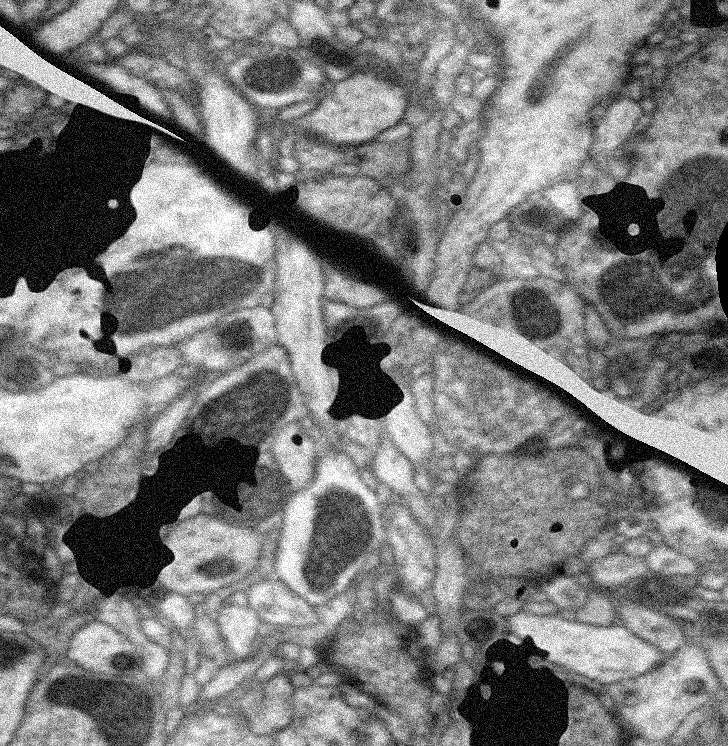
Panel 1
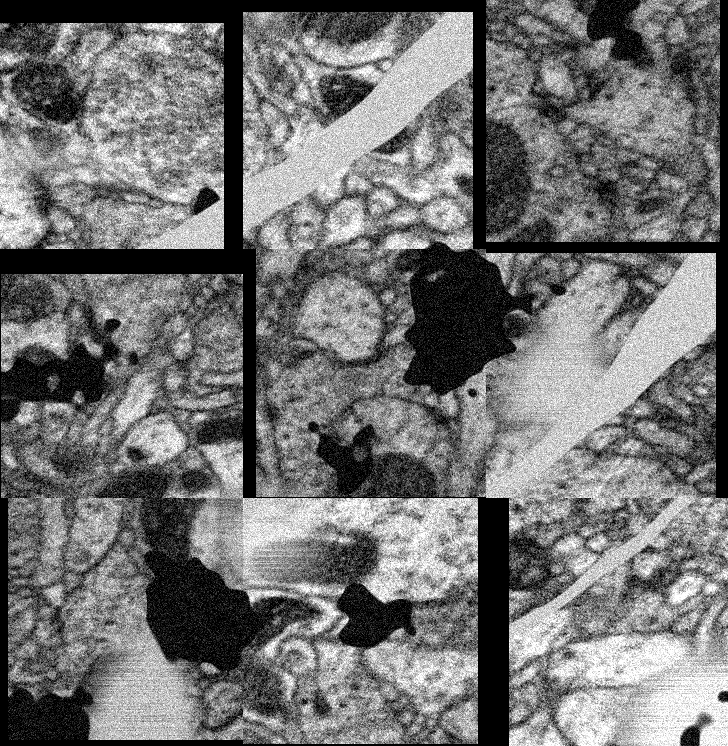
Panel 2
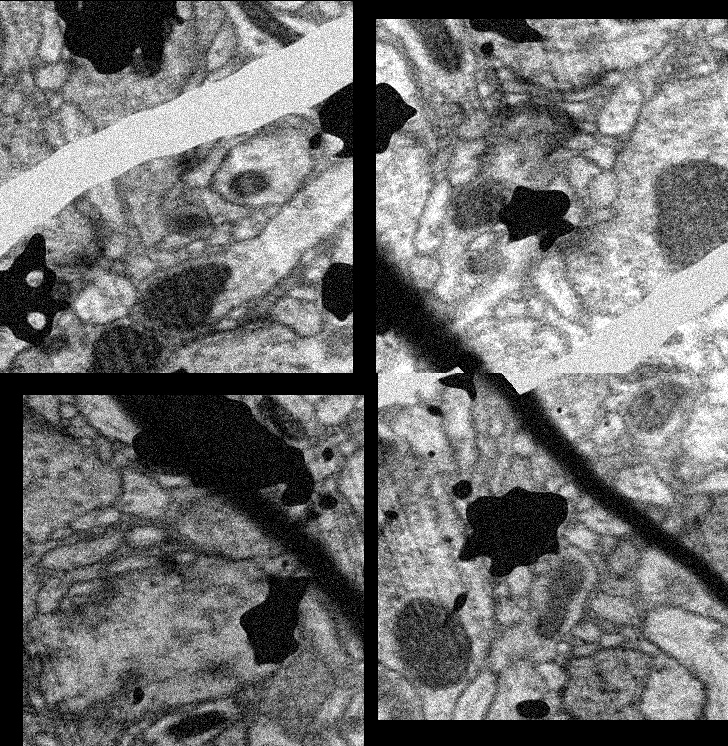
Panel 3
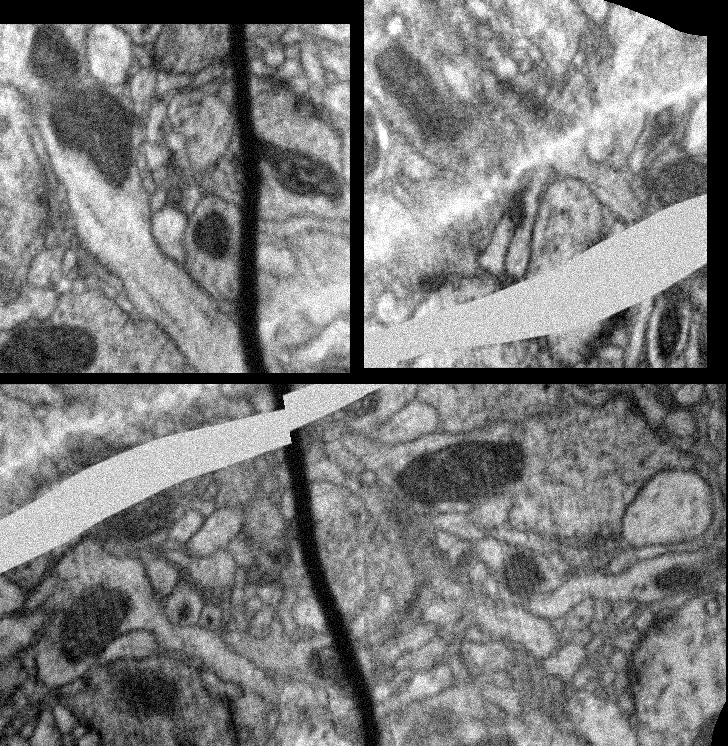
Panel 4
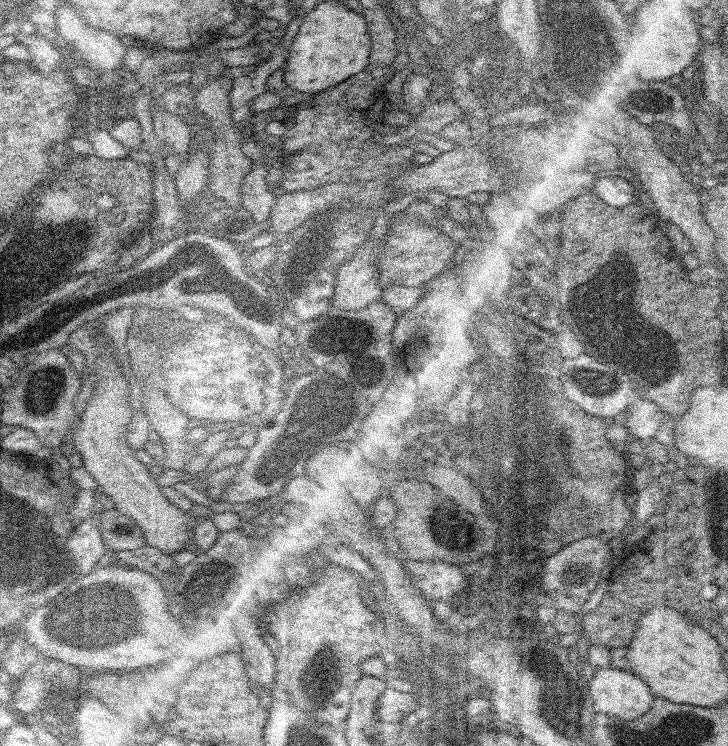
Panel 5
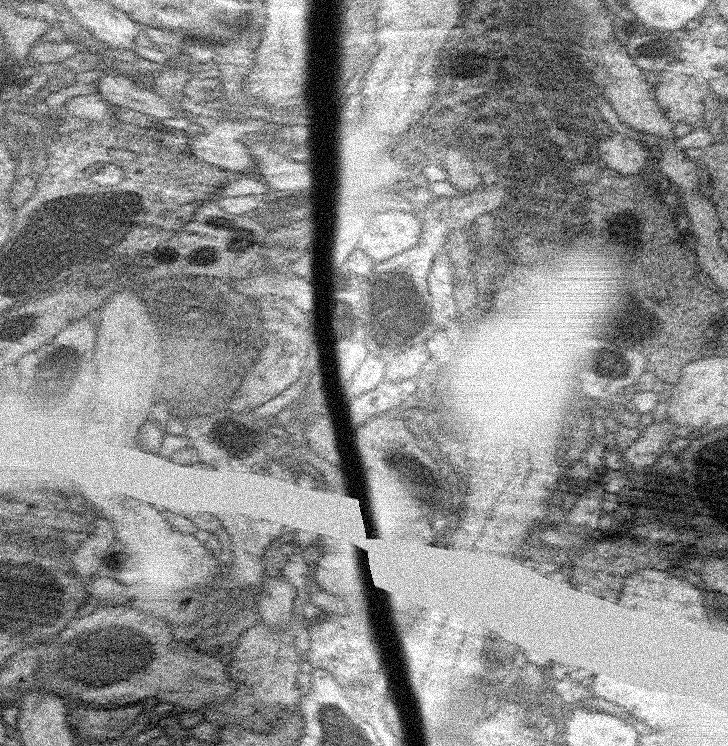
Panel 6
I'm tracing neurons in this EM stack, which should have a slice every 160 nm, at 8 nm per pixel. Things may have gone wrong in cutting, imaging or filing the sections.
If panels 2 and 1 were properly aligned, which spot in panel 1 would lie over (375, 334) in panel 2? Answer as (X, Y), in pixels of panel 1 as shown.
(345, 108)

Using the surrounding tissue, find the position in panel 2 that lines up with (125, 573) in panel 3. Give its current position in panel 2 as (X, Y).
(630, 466)

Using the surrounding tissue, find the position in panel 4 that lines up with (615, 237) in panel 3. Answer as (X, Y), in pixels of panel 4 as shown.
(453, 680)

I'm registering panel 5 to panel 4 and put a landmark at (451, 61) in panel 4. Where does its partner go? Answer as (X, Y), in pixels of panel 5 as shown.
(676, 315)

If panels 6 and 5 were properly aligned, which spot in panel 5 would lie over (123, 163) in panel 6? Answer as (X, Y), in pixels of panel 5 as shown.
(102, 178)

